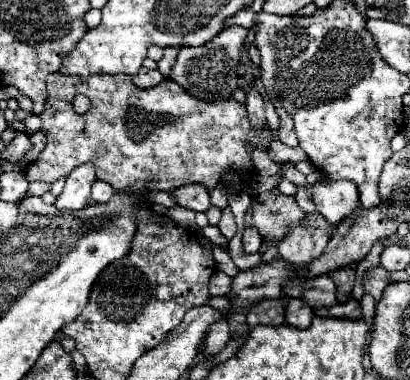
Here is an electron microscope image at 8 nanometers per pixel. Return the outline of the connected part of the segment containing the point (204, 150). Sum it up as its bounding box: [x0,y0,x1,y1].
[25,75,273,193]

